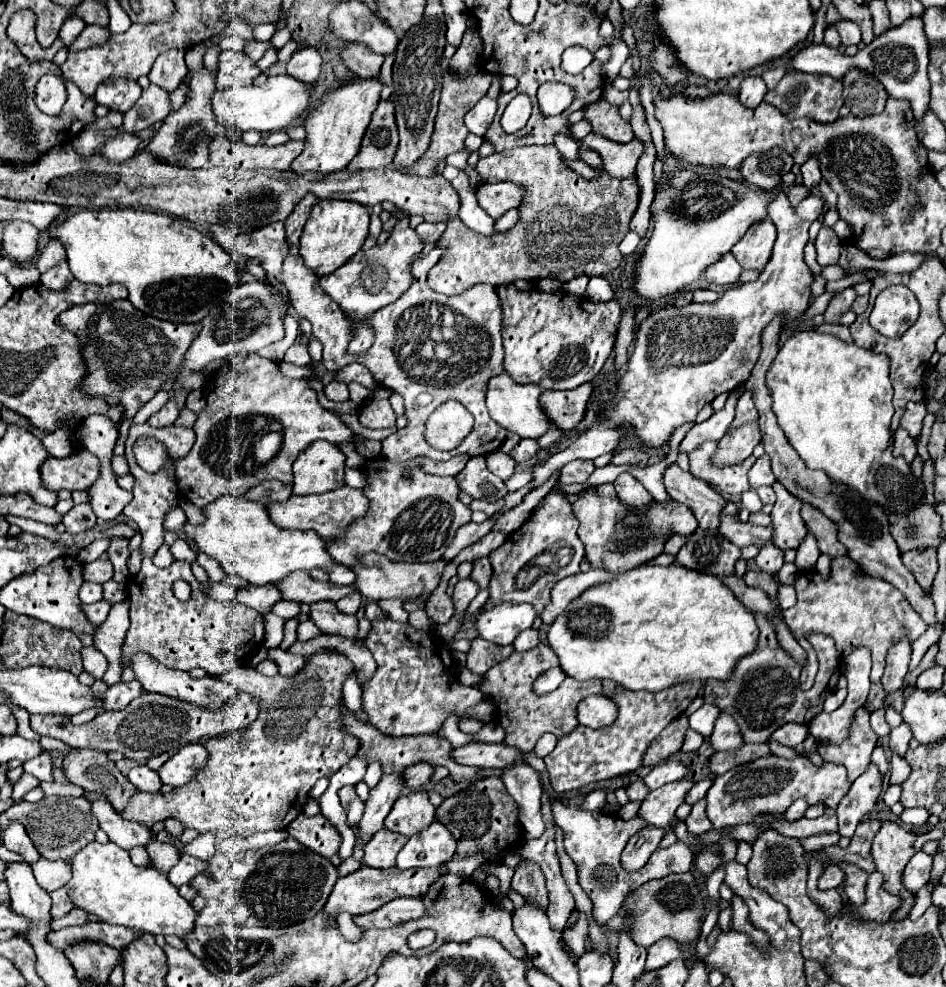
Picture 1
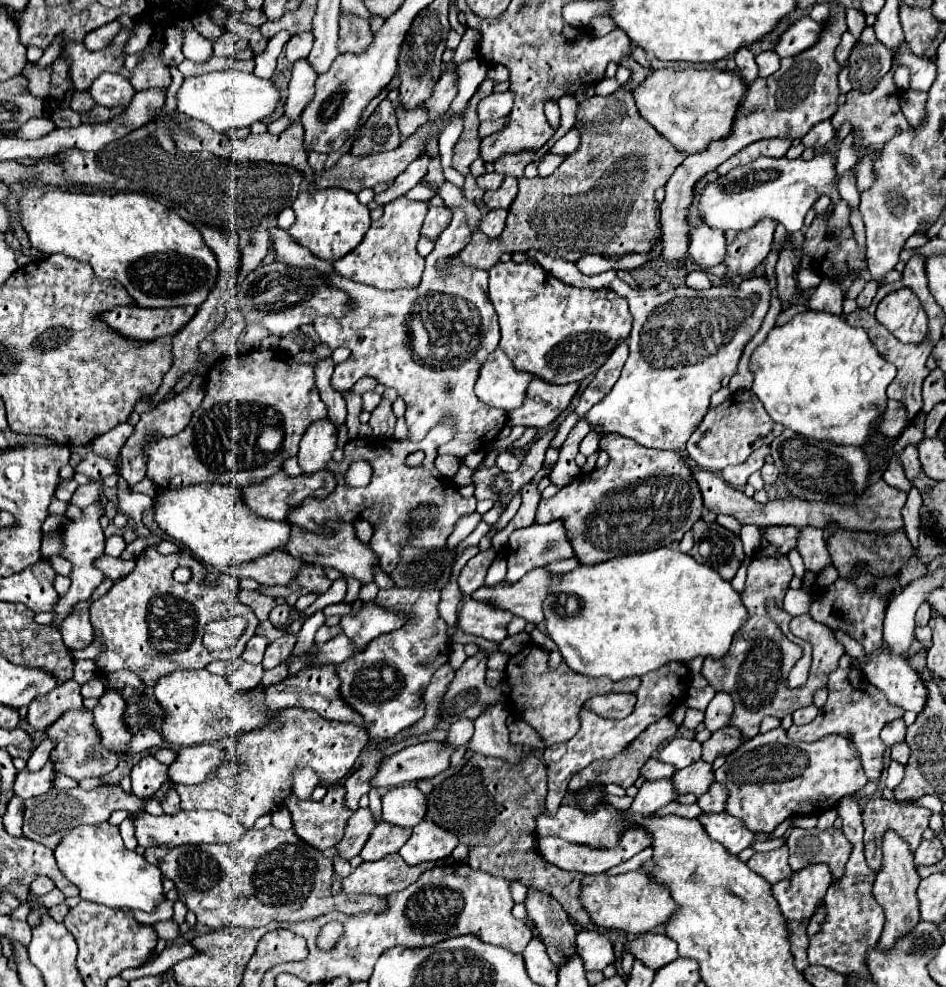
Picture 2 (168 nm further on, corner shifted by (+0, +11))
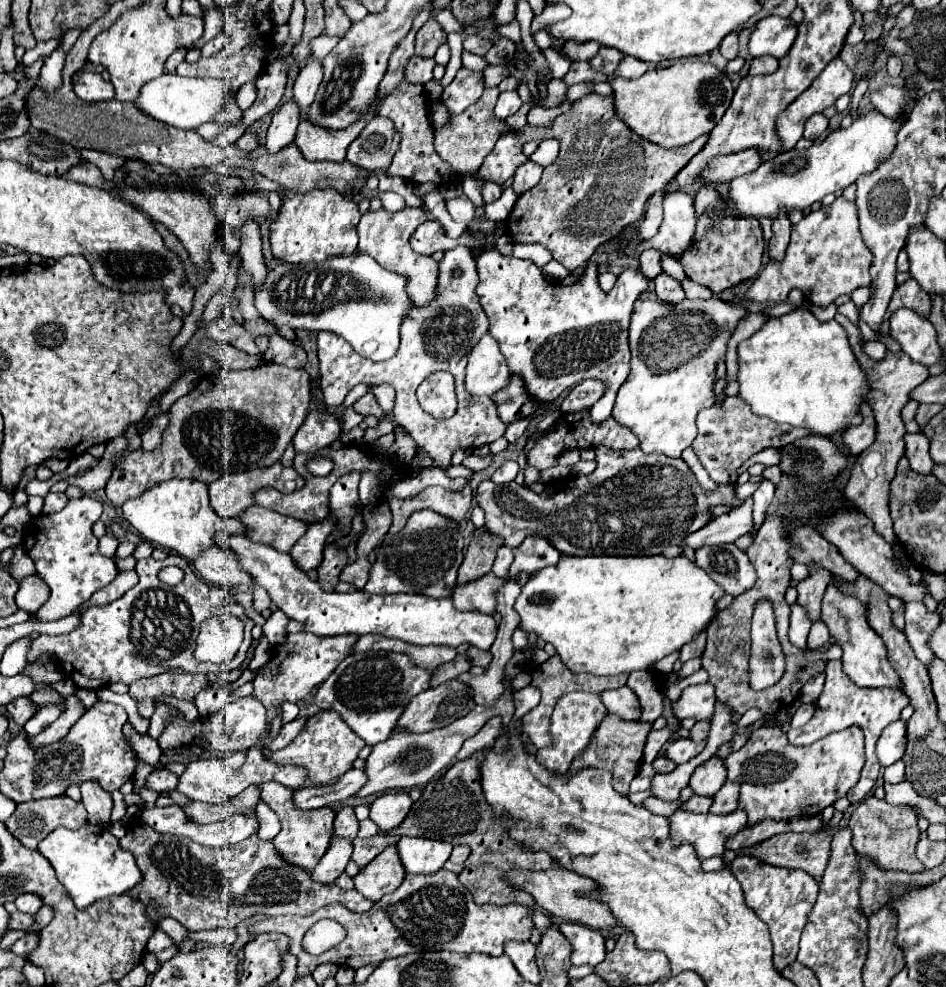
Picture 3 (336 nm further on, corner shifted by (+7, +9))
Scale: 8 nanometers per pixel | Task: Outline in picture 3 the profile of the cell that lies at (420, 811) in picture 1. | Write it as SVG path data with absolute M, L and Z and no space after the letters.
M404 791L384 793L370 805L370 819L380 827L380 831L392 831L406 819L412 803L414 801Z

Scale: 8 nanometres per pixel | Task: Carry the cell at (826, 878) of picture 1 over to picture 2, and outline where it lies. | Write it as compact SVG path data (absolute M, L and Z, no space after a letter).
M809 865L807 869L801 869L797 873L791 875L791 879L783 879L775 885L771 885L771 895L777 899L779 903L779 911L783 913L787 927L789 927L789 943L791 943L791 953L795 957L795 967L799 971L803 971L809 961L807 961L807 925L815 913L815 909L823 903L823 897L831 885L831 871L825 869L825 865Z

